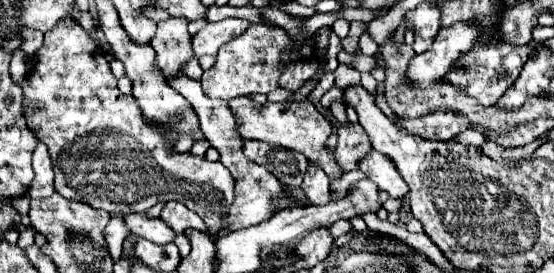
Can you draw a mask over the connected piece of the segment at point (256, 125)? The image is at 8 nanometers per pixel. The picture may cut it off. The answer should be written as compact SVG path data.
M238 96L234 100L230 100L230 108L236 116L236 122L240 126L240 134L244 140L260 140L260 142L268 142L274 146L282 146L286 150L294 150L294 152L302 152L310 162L314 162L316 166L324 168L326 174L332 180L338 180L344 170L338 166L334 152L326 150L326 140L332 132L330 122L314 108L314 104L310 100L304 102L286 102L286 104L254 104L248 96Z

